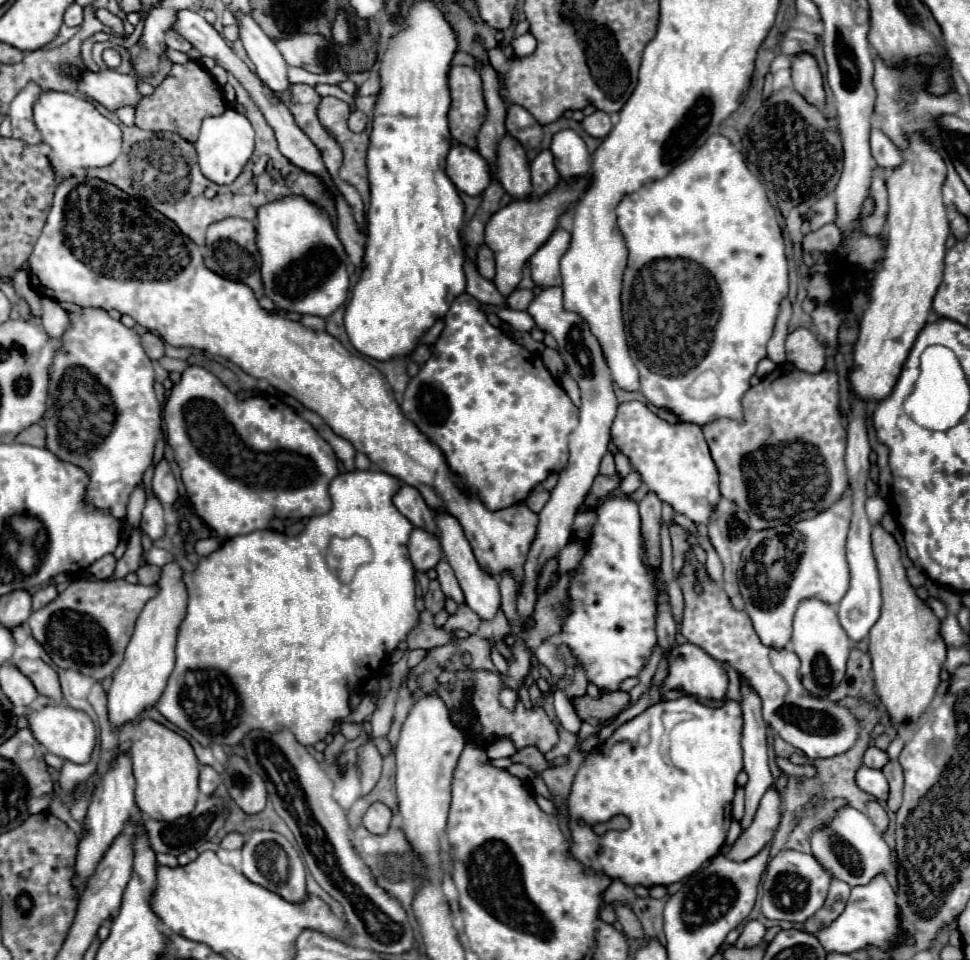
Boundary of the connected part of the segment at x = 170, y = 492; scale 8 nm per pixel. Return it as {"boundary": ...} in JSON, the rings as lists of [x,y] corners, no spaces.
{"boundary":[[[165,460],[159,462],[155,468],[151,488],[153,488],[153,494],[159,498],[161,504],[173,504],[177,500],[177,482],[175,482],[171,468]]]}

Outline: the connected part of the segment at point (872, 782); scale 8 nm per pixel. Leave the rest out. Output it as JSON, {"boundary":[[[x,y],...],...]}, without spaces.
{"boundary":[[[861,764],[859,770],[855,772],[855,782],[863,792],[875,796],[877,800],[887,800],[889,786],[887,786],[887,780],[881,770],[865,768],[865,764]]]}

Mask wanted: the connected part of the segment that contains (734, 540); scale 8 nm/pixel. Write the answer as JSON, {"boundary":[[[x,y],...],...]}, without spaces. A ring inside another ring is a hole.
{"boundary":[[[721,496],[715,512],[711,514],[711,518],[707,522],[707,534],[725,566],[723,588],[729,594],[733,606],[739,610],[743,608],[743,600],[741,600],[741,594],[735,584],[737,582],[735,572],[737,572],[737,564],[741,560],[741,552],[747,548],[747,544],[753,536],[753,530],[751,530],[751,534],[749,534],[749,530],[751,528],[749,528],[747,512],[739,510],[737,504],[733,504],[733,500],[725,500],[725,496]]]}

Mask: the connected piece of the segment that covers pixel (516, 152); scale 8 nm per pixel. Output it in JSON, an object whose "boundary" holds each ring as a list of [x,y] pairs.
{"boundary":[[[511,136],[501,140],[497,166],[497,180],[513,200],[529,200],[533,196],[527,154],[523,146]]]}

